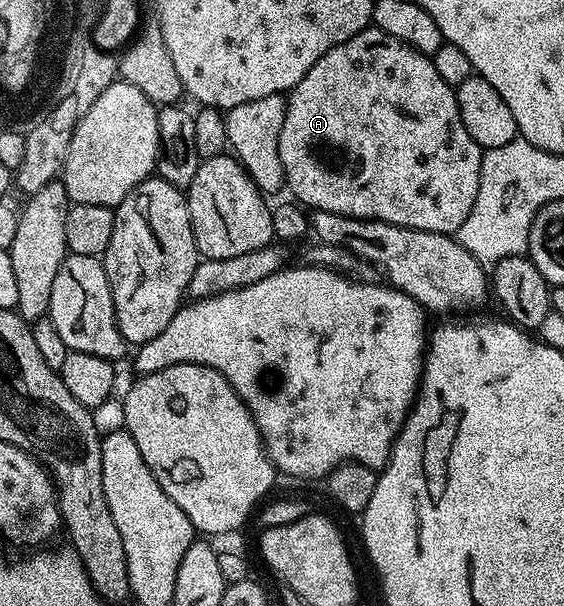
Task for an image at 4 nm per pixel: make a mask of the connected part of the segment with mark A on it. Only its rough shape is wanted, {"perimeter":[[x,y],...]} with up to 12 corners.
{"perimeter":[[369,25],[287,96],[305,208],[452,235],[482,149]]}

